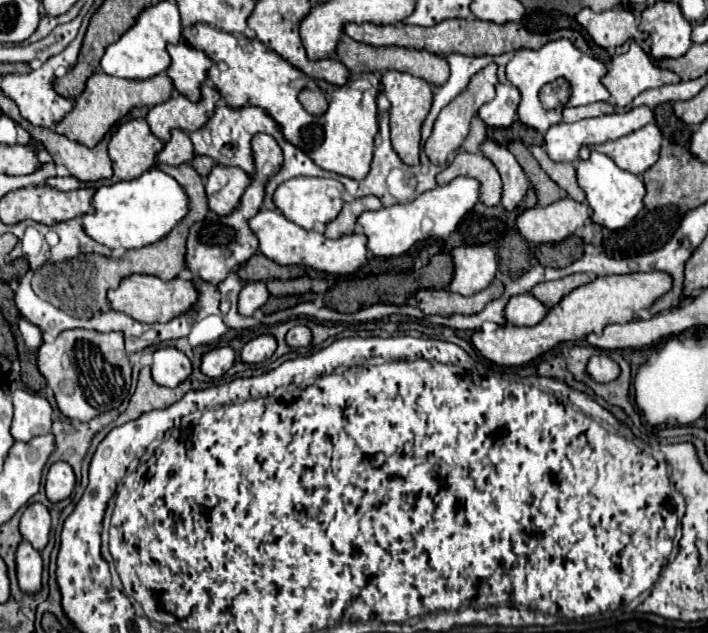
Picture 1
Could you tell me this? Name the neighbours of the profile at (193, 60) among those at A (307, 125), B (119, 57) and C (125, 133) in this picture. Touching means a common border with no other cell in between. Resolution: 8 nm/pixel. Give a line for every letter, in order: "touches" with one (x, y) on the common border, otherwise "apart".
A: touches (203, 52)
B: touches (169, 53)
C: apart

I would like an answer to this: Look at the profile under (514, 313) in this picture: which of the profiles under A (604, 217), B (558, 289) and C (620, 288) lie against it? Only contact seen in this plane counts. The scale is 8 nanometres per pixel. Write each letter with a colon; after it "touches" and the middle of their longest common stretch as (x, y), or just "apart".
A: apart
B: touches (539, 300)
C: touches (529, 326)

